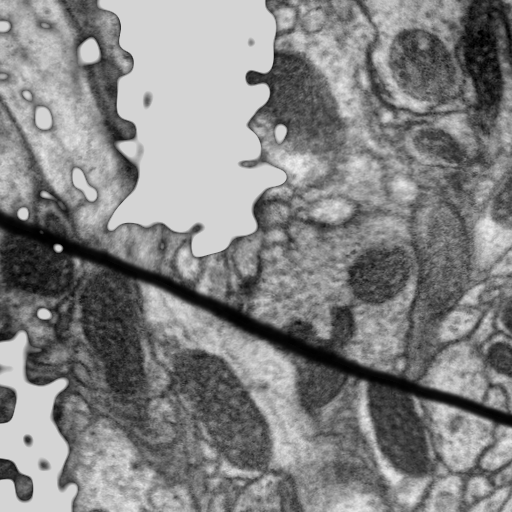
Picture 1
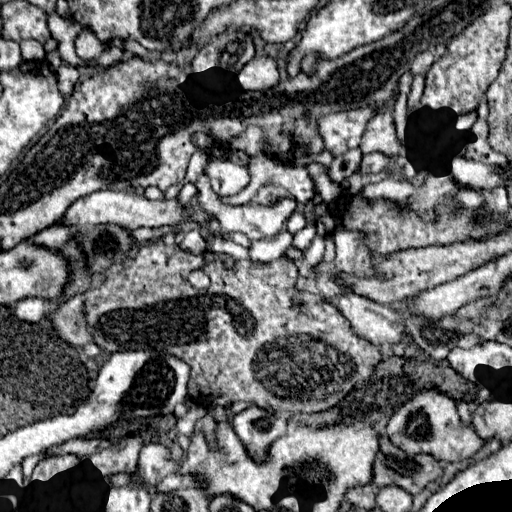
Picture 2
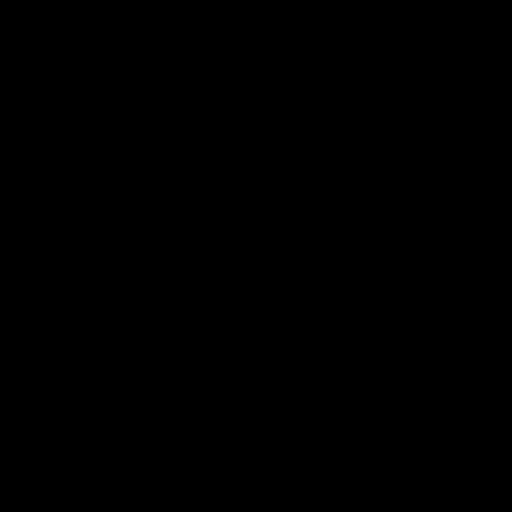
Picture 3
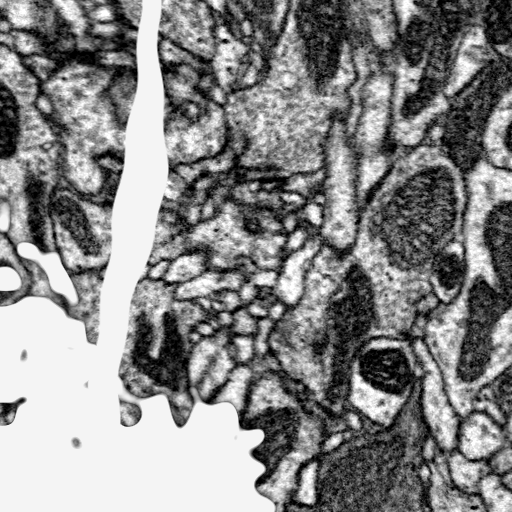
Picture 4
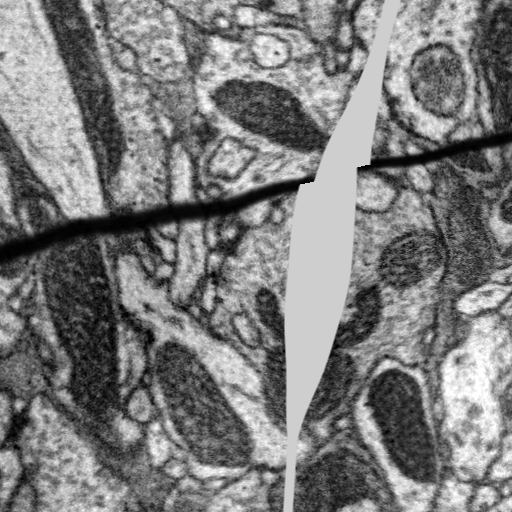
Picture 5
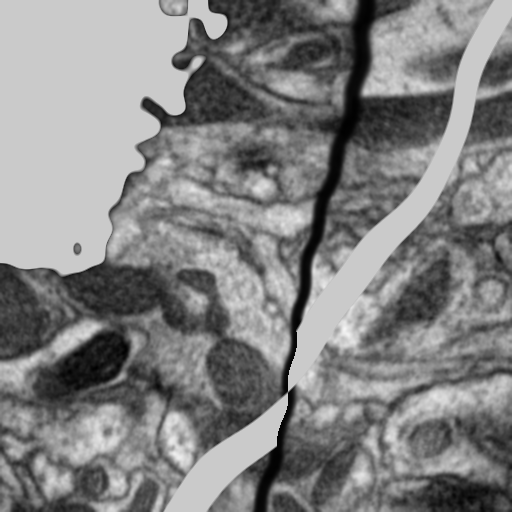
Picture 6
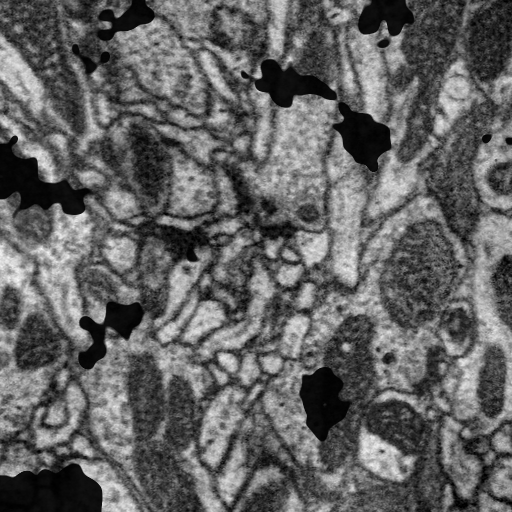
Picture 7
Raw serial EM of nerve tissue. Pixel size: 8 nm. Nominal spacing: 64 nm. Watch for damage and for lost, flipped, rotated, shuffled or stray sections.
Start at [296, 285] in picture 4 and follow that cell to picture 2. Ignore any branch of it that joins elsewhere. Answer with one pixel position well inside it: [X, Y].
[199, 280]

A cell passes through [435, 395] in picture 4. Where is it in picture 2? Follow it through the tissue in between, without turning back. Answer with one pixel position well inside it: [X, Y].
[122, 459]

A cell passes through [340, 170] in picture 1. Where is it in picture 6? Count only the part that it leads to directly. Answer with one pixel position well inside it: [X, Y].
[344, 389]

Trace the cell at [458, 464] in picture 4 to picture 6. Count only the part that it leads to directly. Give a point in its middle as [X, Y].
[15, 449]

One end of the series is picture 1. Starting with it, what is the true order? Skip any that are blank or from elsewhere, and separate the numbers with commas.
1, 5, 6, 2, 7, 4

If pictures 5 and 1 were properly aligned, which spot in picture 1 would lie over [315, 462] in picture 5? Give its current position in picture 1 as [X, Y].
[312, 460]

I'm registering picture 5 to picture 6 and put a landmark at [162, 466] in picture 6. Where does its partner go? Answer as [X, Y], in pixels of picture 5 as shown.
[507, 309]

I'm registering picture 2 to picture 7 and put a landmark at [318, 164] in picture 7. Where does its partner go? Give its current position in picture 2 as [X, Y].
[394, 247]

